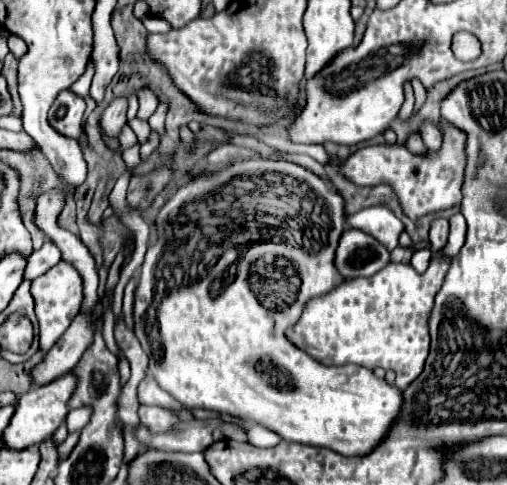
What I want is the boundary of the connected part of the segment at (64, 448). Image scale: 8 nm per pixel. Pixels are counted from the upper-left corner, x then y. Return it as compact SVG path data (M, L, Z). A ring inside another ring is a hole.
M74 432L74 434L68 434L68 438L58 446L58 452L60 452L60 458L66 458L68 454L70 454L70 450L76 446L76 442L78 442L78 438L80 438L80 432Z

